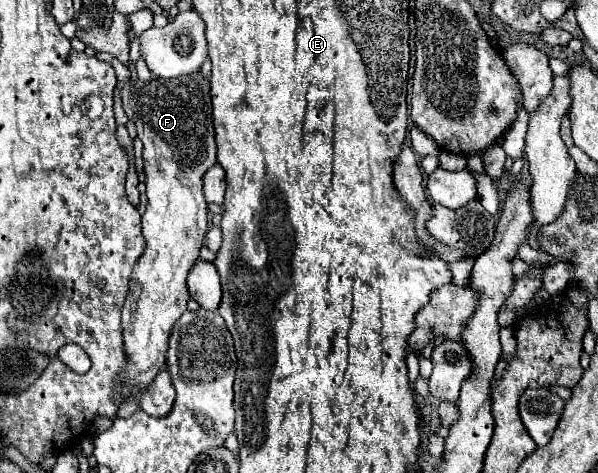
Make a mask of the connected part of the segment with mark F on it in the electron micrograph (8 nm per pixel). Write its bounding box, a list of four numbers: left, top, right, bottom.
[119,72,217,400]

